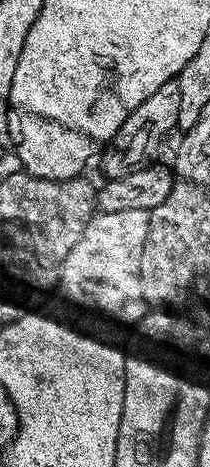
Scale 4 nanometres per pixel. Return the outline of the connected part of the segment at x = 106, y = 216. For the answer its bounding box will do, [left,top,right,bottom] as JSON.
[61,211,148,323]

